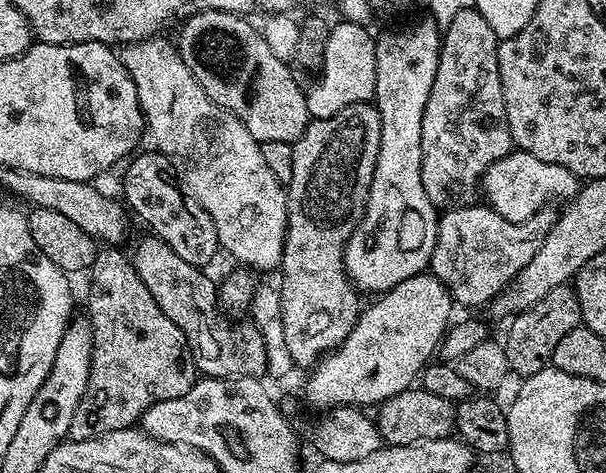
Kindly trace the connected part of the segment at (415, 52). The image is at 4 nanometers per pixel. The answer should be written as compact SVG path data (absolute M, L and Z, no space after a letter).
M417 20L414 24L409 24L406 28L397 28L394 32L385 32L382 36L376 37L375 46L375 90L373 100L379 110L381 119L381 133L379 134L379 158L375 162L375 174L371 178L371 190L367 194L367 206L361 216L361 221L357 223L357 229L349 235L345 241L345 273L353 281L353 287L362 293L373 292L372 294L384 294L390 292L399 282L403 282L412 276L420 276L429 268L429 259L433 256L435 242L437 241L437 222L439 219L439 209L427 198L427 190L423 190L423 174L421 173L421 163L423 162L423 110L427 110L427 98L431 98L431 86L435 82L435 70L439 66L439 54L441 53L442 29L437 28L433 20Z

